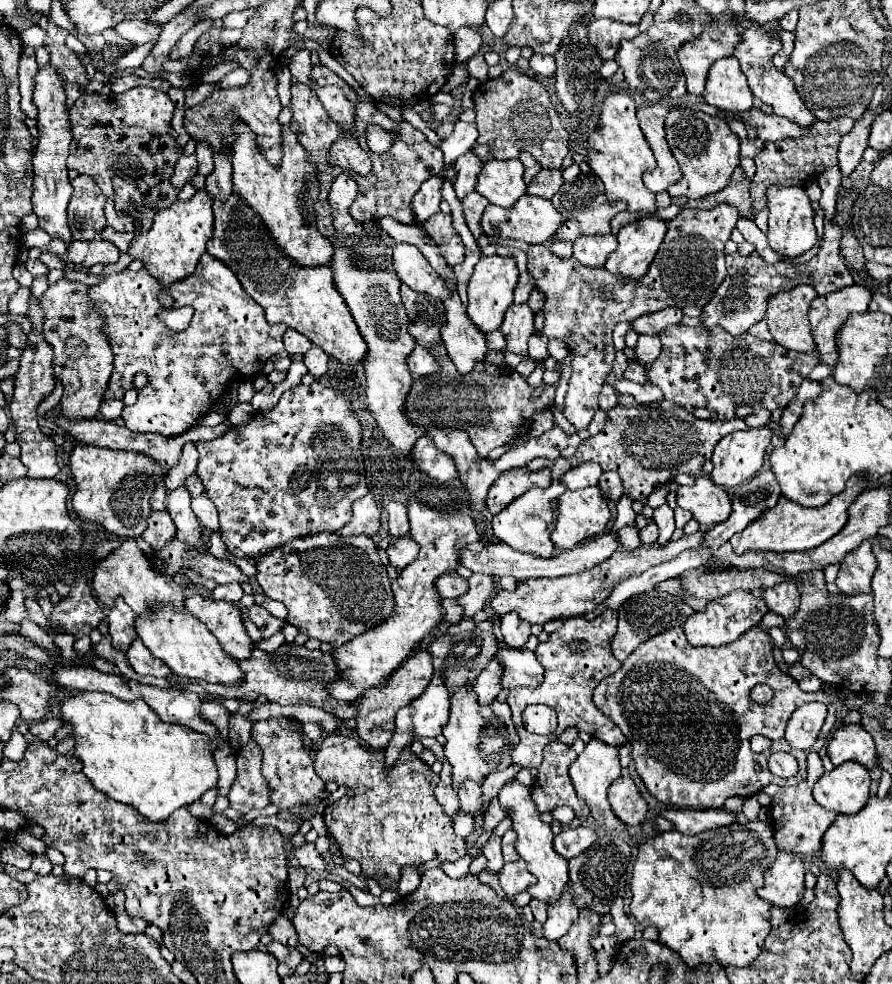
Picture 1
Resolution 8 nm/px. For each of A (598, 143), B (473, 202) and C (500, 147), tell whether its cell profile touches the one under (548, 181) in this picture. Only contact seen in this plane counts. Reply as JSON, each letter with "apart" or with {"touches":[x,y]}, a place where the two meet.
{"A":"apart","B":"apart","C":{"touches":[551,168]}}

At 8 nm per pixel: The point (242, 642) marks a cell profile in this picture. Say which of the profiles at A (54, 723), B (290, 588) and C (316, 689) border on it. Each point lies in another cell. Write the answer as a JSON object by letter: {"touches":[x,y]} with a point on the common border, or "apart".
{"A":"apart","B":"apart","C":{"touches":[249,656]}}

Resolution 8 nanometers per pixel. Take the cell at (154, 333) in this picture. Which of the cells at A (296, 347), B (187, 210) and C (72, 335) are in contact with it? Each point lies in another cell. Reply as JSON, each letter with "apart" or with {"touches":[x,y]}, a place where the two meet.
{"A":{"touches":[282,339]},"B":{"touches":[188,275]},"C":{"touches":[106,338]}}

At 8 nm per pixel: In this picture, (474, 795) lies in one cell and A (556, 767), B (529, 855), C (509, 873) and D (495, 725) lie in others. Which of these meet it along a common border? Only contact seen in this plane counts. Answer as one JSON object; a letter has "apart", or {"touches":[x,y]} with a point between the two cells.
{"A":"apart","B":"apart","C":"apart","D":{"touches":[468,779]}}

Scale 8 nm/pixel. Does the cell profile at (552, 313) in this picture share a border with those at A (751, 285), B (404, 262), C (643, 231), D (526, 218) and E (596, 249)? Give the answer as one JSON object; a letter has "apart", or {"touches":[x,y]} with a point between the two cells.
{"A":{"touches":[719,284]},"B":"apart","C":{"touches":[649,264]},"D":{"touches":[538,244]},"E":{"touches":[584,264]}}

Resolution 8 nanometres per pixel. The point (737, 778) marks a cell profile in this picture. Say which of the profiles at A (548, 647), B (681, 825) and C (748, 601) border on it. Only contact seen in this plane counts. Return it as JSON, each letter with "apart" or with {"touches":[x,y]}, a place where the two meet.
{"A":{"touches":[602,711]},"B":{"touches":[711,808]},"C":{"touches":[715,645]}}

